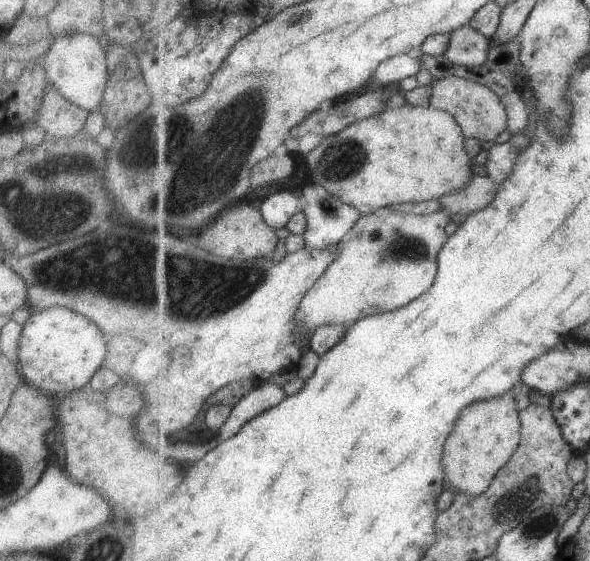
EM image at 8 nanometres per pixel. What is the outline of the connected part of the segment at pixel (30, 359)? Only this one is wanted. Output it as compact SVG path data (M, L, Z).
M52 306L33 311L23 323L16 349L16 366L22 381L59 397L88 384L102 365L104 355L106 339L90 319L66 307Z

